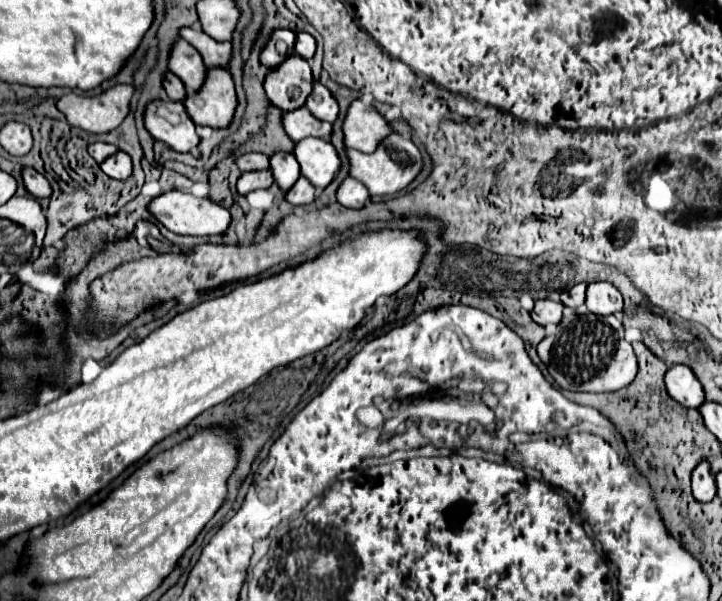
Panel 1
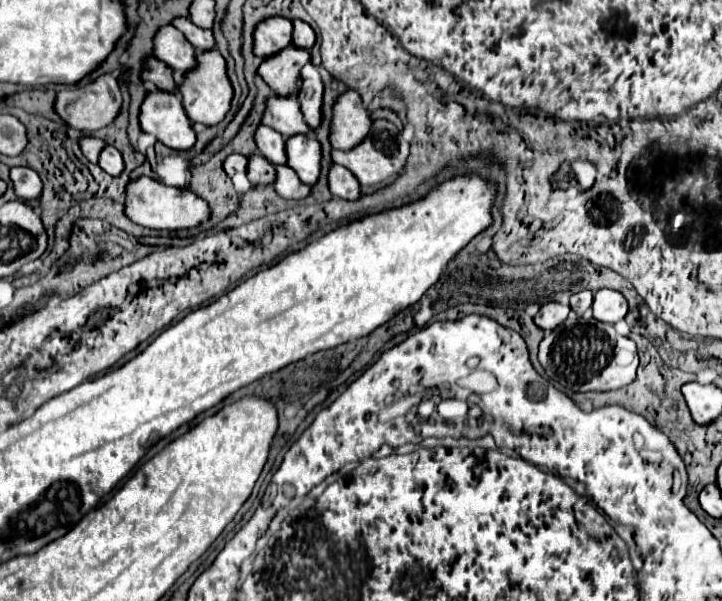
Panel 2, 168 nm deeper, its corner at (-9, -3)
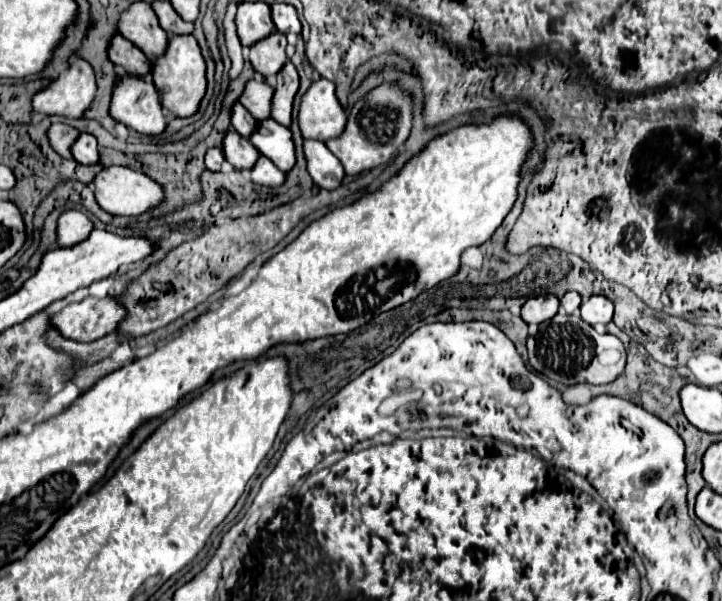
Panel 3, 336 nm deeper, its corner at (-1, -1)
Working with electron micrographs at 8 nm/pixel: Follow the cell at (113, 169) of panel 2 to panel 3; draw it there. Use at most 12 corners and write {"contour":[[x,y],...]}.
{"contour":[[80,134],[72,156],[84,166],[100,162],[92,134]]}

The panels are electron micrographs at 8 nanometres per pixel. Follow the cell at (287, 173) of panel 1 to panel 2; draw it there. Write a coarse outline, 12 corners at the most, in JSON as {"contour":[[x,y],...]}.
{"contour":[[260,124],[258,152],[272,164],[286,164],[284,138]]}

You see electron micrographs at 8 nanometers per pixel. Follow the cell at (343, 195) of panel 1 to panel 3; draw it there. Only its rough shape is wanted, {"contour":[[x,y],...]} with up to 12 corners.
{"contour":[[304,140],[308,172],[324,190],[340,188],[346,174],[324,142]]}

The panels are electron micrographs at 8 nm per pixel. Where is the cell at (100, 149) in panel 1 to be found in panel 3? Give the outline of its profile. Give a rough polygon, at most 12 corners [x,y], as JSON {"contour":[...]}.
{"contour":[[62,124],[48,130],[52,148],[64,158],[72,158],[72,144],[80,132]]}

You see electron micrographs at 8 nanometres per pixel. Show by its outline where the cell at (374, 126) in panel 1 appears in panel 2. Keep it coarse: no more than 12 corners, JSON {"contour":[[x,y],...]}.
{"contour":[[346,88],[332,106],[332,148],[354,148],[370,132],[362,98]]}

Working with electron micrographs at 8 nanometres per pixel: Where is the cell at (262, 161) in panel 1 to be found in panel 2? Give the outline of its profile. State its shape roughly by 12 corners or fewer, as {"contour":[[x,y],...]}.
{"contour":[[230,154],[222,168],[228,176],[246,172],[248,158]]}

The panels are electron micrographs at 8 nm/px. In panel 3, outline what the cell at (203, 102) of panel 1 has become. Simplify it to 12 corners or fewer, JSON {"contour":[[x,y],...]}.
{"contour":[[174,36],[154,60],[162,106],[194,116],[206,62],[194,36]]}

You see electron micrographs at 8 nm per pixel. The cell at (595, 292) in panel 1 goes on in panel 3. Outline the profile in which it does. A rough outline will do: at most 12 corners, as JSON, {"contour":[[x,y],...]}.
{"contour":[[606,296],[582,302],[582,320],[608,324],[614,304]]}

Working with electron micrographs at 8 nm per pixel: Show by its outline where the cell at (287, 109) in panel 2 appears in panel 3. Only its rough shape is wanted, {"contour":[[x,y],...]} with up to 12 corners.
{"contour":[[250,80],[240,104],[256,118],[272,112],[274,88],[262,80]]}

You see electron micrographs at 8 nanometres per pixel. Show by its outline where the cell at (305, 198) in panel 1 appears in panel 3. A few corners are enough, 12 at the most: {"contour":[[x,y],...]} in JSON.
{"contour":[[260,156],[252,170],[252,180],[262,186],[278,188],[286,174]]}

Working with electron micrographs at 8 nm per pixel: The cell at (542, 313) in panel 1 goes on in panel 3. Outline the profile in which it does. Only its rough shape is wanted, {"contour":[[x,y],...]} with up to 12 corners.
{"contour":[[536,296],[522,306],[528,324],[540,324],[558,312],[558,298]]}

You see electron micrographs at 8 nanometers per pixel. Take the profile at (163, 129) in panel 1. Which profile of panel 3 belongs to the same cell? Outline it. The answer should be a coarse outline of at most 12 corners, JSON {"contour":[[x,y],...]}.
{"contour":[[122,76],[112,96],[116,122],[146,136],[168,126],[148,78]]}

